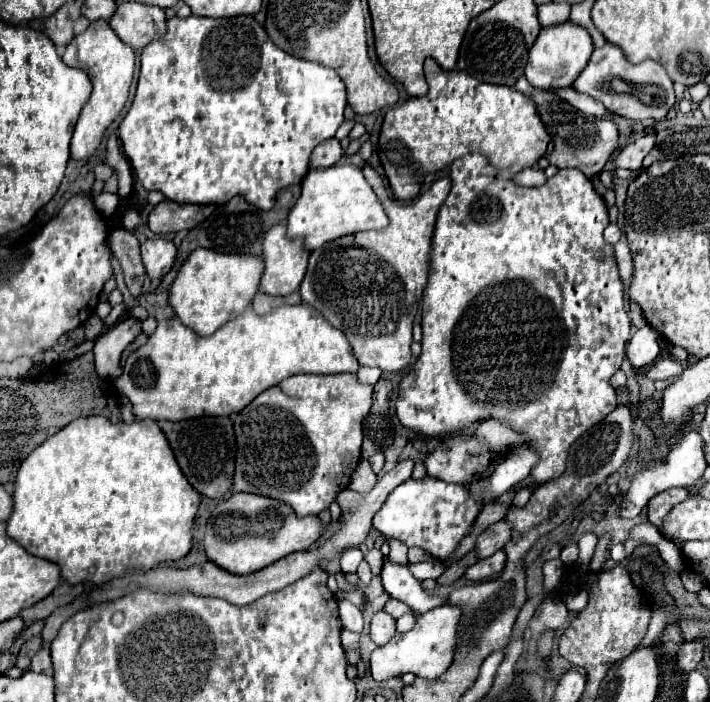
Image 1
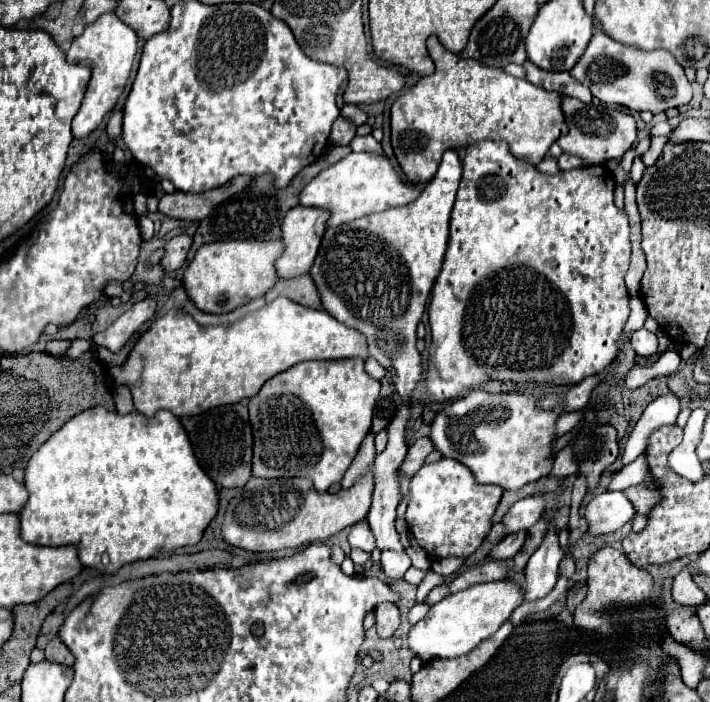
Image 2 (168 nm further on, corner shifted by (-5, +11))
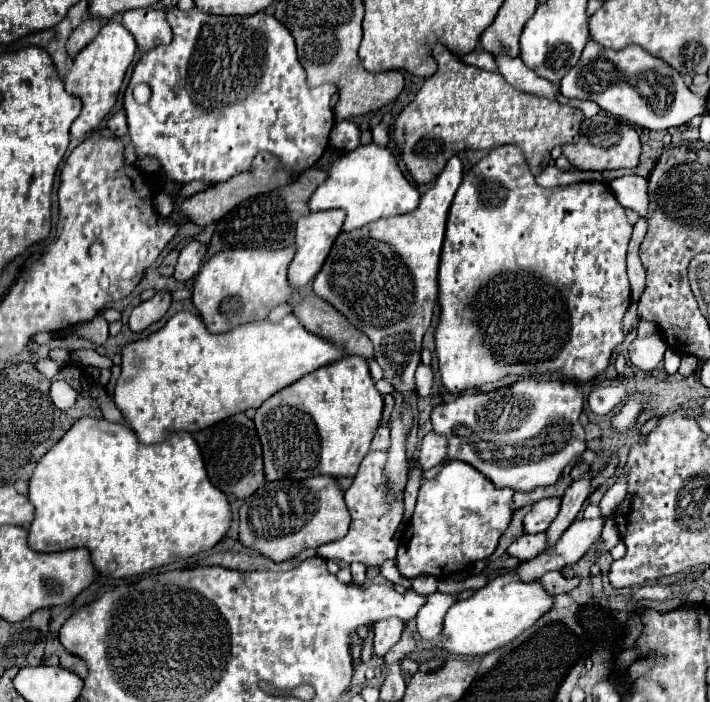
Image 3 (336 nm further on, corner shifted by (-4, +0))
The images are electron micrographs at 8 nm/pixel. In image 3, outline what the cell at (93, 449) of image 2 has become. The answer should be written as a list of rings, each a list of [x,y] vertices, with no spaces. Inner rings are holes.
[[[81,418],[69,432],[39,460],[31,480],[29,480],[29,500],[35,506],[35,520],[29,528],[29,546],[37,552],[61,552],[61,550],[71,550],[71,548],[87,548],[91,552],[91,560],[97,572],[109,575],[113,578],[127,578],[135,574],[143,574],[151,568],[159,568],[165,564],[171,564],[177,558],[189,558],[199,552],[211,550],[229,530],[231,526],[231,506],[227,502],[227,496],[219,490],[213,488],[205,464],[201,460],[201,450],[197,448],[193,436],[189,432],[177,432],[175,436],[169,436],[161,444],[151,444],[145,446],[137,440],[135,432],[129,430],[127,424],[113,424],[107,420],[97,420],[97,418]]]

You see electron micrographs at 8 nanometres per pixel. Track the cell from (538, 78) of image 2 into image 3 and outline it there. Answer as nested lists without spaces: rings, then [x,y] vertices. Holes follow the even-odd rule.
[[[495,54],[499,72],[505,76],[505,80],[515,86],[521,92],[531,92],[549,100],[555,100],[555,86],[547,82],[545,78],[539,78],[533,70],[529,70],[521,58],[513,58],[509,54]]]

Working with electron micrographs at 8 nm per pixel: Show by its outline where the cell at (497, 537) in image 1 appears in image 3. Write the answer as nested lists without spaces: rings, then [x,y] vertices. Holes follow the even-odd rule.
[[[545,498],[539,500],[537,504],[533,504],[531,512],[525,516],[525,534],[537,534],[537,532],[545,532],[545,528],[549,528],[549,524],[555,520],[557,512],[561,506],[561,498]]]

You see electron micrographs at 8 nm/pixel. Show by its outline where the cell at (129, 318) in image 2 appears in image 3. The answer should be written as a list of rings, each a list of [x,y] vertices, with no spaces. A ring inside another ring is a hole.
[[[155,292],[153,298],[137,304],[131,312],[131,318],[129,318],[129,328],[133,332],[141,332],[145,330],[149,324],[161,320],[165,316],[165,312],[169,310],[171,306],[171,292]]]

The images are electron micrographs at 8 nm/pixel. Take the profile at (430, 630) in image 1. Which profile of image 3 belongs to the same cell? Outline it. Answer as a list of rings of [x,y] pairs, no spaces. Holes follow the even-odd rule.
[[[513,572],[501,574],[485,588],[473,592],[471,598],[453,604],[443,624],[443,648],[447,654],[459,656],[485,656],[515,640],[525,628],[531,628],[553,606],[553,596],[541,586],[539,580],[523,582]]]

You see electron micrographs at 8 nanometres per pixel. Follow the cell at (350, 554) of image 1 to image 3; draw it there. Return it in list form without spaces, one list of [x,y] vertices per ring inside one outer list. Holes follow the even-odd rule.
[[[387,450],[383,452],[369,452],[359,472],[355,474],[355,480],[351,488],[345,492],[345,502],[351,514],[351,523],[347,536],[329,544],[323,544],[317,548],[317,554],[321,558],[331,560],[343,560],[343,562],[361,562],[365,566],[379,566],[385,560],[395,558],[395,542],[393,534],[403,520],[403,496],[389,498],[389,490],[383,486],[385,478],[385,464],[387,464]]]

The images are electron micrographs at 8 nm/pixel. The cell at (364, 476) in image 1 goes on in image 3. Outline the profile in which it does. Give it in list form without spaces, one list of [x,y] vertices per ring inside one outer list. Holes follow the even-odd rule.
[[[315,476],[301,482],[265,482],[241,506],[239,518],[241,544],[261,552],[263,556],[269,556],[275,562],[289,560],[305,548],[319,548],[325,542],[343,538],[351,522],[339,482],[331,476]]]

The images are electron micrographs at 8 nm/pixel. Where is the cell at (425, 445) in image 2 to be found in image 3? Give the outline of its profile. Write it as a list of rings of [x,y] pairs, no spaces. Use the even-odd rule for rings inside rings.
[[[427,432],[423,442],[421,442],[421,452],[417,462],[423,466],[423,470],[433,468],[435,464],[445,462],[445,452],[447,452],[447,440],[445,436],[437,436],[437,432]]]

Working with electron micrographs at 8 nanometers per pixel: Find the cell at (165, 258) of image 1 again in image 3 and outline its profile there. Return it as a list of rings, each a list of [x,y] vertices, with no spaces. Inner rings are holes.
[[[197,240],[189,242],[179,254],[179,262],[175,266],[175,278],[179,282],[183,282],[183,280],[197,276],[201,270],[201,264],[205,260],[205,254],[207,254],[207,244],[201,244]]]

